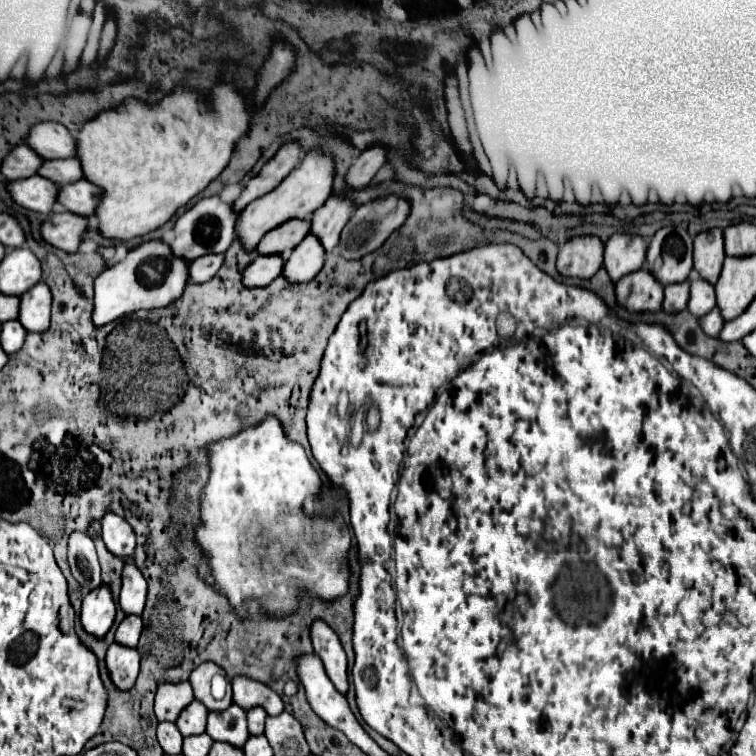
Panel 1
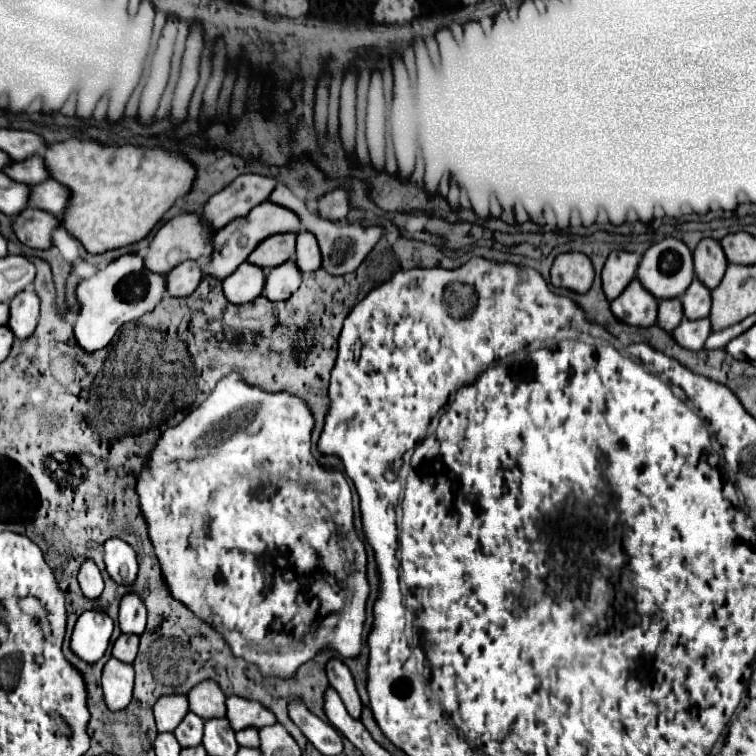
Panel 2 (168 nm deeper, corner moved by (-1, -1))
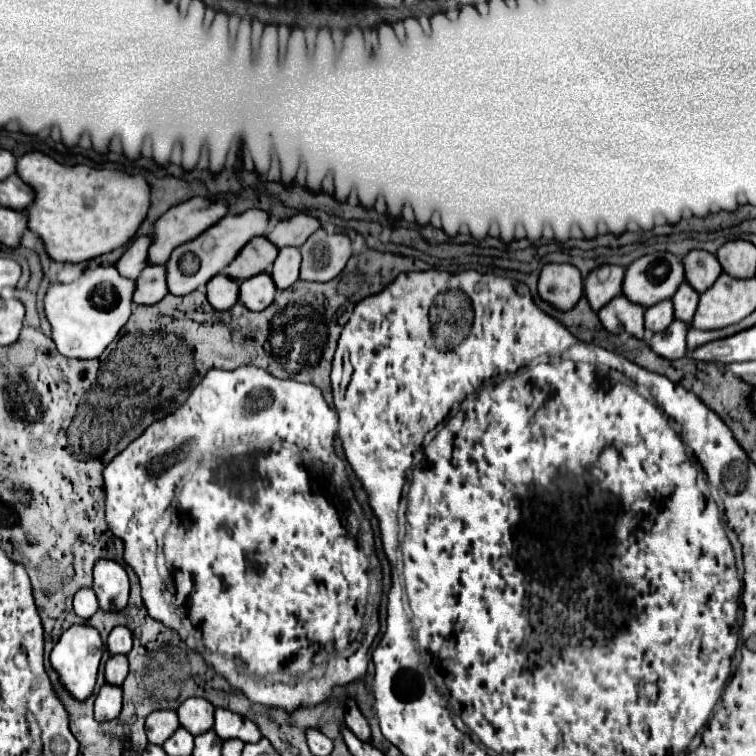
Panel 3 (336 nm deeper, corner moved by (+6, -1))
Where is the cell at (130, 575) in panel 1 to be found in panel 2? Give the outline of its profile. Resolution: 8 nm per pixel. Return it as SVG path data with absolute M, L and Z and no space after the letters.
M127 594L121 600L121 608L119 608L119 628L123 634L137 634L141 636L145 630L145 618L147 618L147 610L143 600L139 600L137 594Z

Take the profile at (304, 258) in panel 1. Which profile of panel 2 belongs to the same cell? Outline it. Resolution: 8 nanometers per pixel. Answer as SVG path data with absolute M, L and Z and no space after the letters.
M295 262L281 264L277 268L271 268L265 272L265 286L263 286L263 296L271 302L287 300L301 284L301 272L295 266Z

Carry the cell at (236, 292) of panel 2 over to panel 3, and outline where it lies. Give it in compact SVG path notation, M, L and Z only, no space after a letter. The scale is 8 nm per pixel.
M218 274L208 282L208 300L216 310L232 308L240 298L240 284L226 274Z

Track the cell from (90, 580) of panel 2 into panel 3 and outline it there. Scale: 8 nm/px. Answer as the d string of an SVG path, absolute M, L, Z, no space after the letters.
M82 588L82 590L76 592L76 596L74 596L74 612L80 618L88 620L92 616L92 612L96 612L96 608L98 608L98 598L96 598L92 588Z

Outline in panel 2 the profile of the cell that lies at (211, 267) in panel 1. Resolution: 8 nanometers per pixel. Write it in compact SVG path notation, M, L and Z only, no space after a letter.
M187 260L187 262L175 266L171 272L167 272L165 280L167 280L167 294L169 296L173 296L173 298L187 296L201 282L199 264L195 260Z

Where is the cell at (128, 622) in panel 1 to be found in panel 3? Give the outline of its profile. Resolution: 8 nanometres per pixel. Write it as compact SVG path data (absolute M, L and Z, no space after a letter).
M110 656L106 662L106 682L122 684L128 674L128 658L126 656Z

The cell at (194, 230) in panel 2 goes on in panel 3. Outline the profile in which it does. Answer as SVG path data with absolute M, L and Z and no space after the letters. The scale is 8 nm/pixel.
M140 236L124 252L124 256L116 264L118 272L124 278L136 280L140 276L140 272L148 266L148 248L150 248L150 244L152 244L152 236Z

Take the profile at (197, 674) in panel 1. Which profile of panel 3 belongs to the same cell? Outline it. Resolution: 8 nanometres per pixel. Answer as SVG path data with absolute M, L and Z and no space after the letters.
M188 698L180 704L178 718L180 726L196 736L214 726L214 706L204 698Z

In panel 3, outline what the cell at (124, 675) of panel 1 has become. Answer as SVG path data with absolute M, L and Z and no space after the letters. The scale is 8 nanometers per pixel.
M104 682L104 686L100 688L98 696L96 696L96 704L94 704L94 718L98 722L104 720L112 720L120 714L122 710L122 688L110 682Z

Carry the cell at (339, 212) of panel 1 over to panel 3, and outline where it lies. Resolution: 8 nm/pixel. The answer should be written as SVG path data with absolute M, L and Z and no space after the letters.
M286 246L280 250L272 266L272 278L276 280L278 290L290 288L300 278L300 264L302 264L302 254L298 248Z

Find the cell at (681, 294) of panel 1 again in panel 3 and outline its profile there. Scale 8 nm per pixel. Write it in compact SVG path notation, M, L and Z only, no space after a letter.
M662 300L660 304L646 308L644 322L646 322L648 332L664 332L664 328L668 328L668 324L672 324L672 320L674 320L672 300Z

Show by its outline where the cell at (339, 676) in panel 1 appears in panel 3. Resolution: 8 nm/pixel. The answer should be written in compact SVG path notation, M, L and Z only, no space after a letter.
M348 700L348 704L346 704L344 722L346 722L346 726L348 726L360 740L370 742L370 726L368 726L368 720L362 716L362 712L358 710L358 706L356 706L354 700Z

